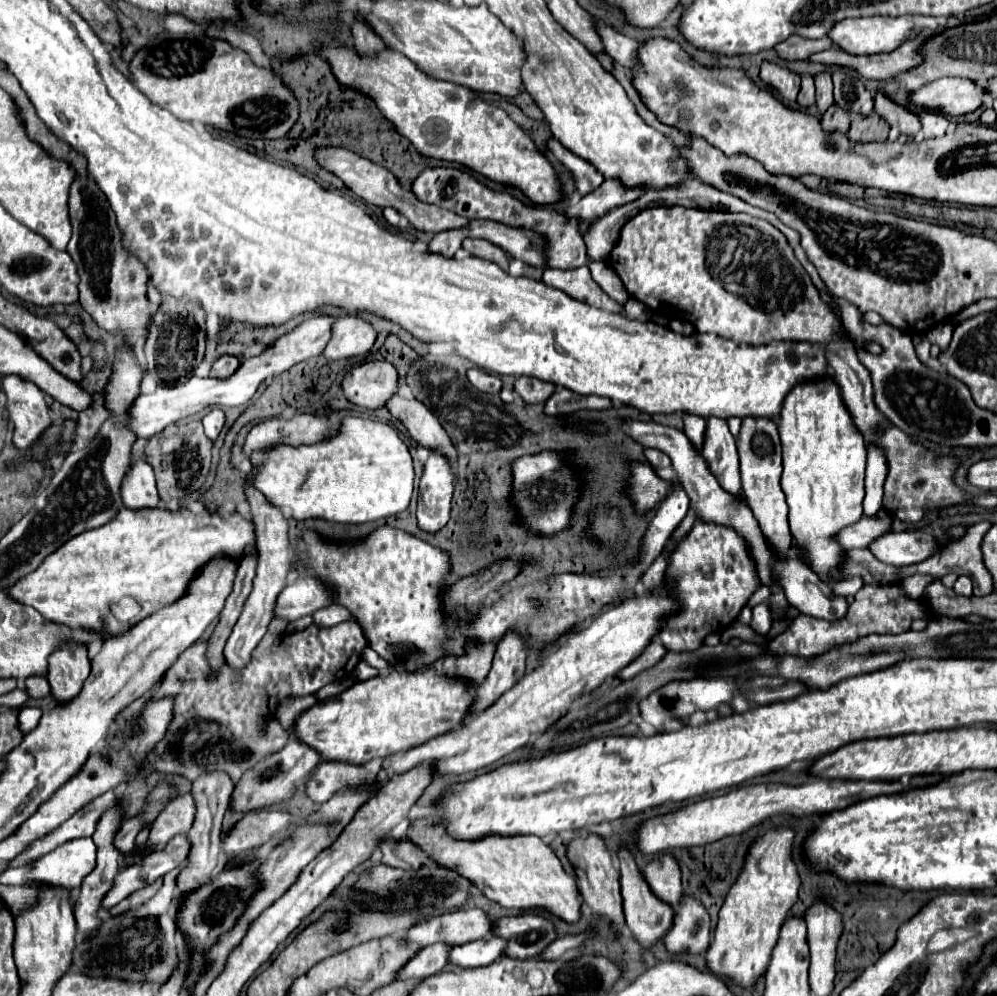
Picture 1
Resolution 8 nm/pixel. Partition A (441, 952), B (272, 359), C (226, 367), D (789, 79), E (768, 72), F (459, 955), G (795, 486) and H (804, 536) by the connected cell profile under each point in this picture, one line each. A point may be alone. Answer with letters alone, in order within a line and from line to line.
A
B
C
D E
F
G H

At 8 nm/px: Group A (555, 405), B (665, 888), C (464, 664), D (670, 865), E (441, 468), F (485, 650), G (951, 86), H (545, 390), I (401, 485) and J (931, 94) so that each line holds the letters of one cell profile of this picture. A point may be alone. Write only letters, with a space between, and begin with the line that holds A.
A
B D
C F
E
G J
H
I

